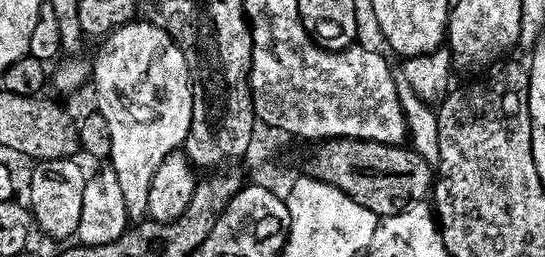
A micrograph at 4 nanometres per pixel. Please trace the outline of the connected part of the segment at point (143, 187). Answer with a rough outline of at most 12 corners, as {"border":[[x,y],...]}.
{"border":[[162,23],[102,41],[97,111],[128,217],[191,129],[191,75]]}

